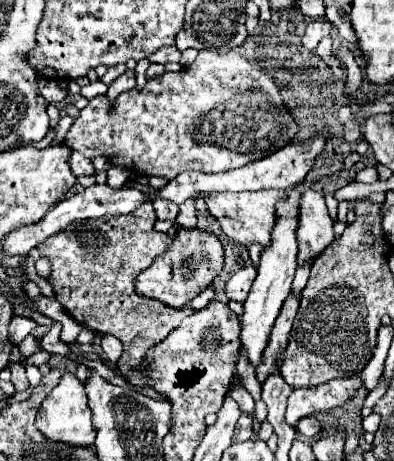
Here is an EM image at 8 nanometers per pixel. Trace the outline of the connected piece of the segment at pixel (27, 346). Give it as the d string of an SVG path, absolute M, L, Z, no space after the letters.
M27 336L27 338L19 344L19 348L21 348L21 354L23 354L23 357L27 358L31 356L31 354L35 354L35 352L41 350L41 342L39 342L35 336Z

